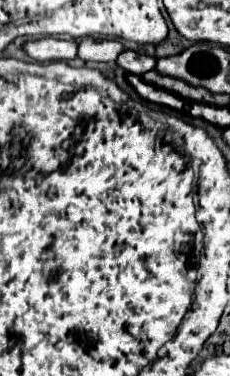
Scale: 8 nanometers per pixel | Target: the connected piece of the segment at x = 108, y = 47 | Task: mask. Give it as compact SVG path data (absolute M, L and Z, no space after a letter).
M85 38L79 42L79 58L89 62L115 62L117 56L125 50L125 46L117 40L105 40L105 38Z

